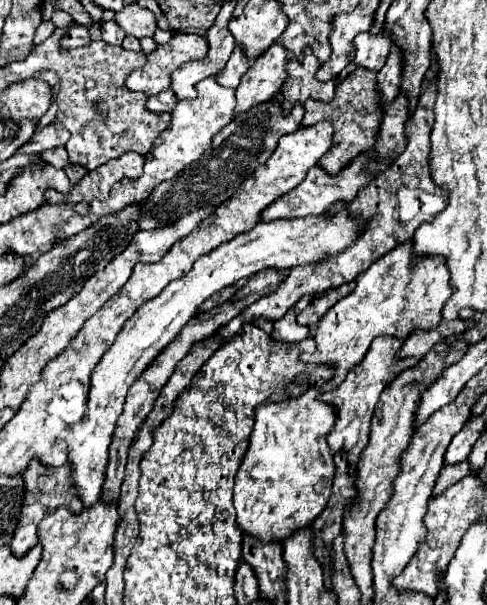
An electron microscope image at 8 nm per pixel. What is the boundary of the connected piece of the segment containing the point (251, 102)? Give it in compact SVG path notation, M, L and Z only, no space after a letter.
M274 44L272 48L268 48L268 52L264 52L264 56L258 56L254 60L254 64L244 74L240 86L236 88L234 116L242 114L242 112L248 112L248 108L252 108L252 106L258 106L262 102L268 102L276 92L280 92L280 80L284 80L286 60L288 60L288 52L284 52L284 46L282 44Z

